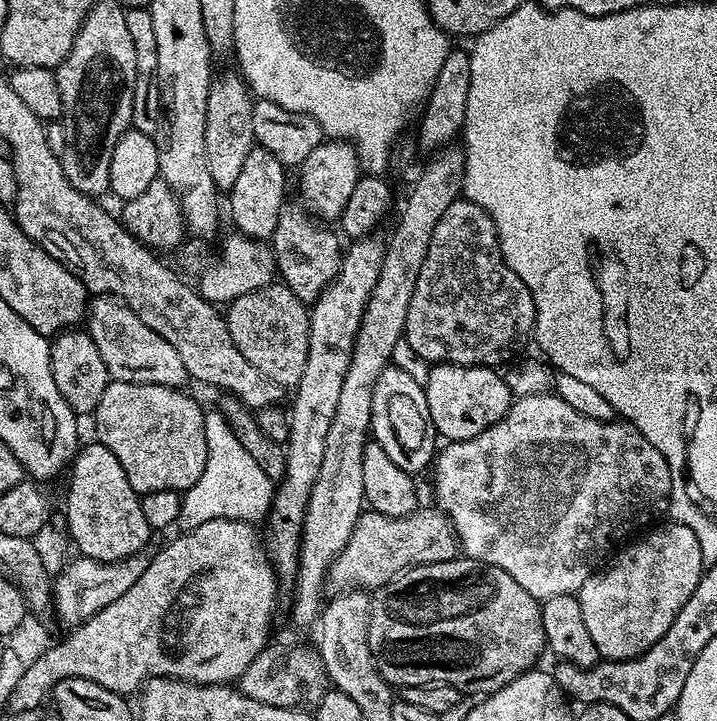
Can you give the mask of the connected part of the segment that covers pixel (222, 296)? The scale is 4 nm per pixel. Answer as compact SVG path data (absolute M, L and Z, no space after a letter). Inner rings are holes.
M231 234L220 244L220 252L213 256L204 256L200 260L200 265L196 268L196 280L194 287L202 298L206 298L210 303L217 306L227 306L233 300L242 298L242 294L250 294L262 286L273 283L277 279L276 255L272 253L271 247L263 240L251 240L249 236Z

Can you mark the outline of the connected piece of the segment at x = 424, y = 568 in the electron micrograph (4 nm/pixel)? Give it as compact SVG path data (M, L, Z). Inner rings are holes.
M457 558L446 562L434 562L433 564L419 564L416 568L408 568L401 572L390 582L386 582L380 588L371 593L372 605L370 606L370 630L368 631L368 641L372 657L376 663L377 670L382 674L382 678L387 684L409 688L410 686L422 686L423 684L449 684L454 686L461 694L468 692L480 692L487 694L497 692L502 686L506 686L515 676L521 676L523 672L529 671L532 664L540 656L540 651L545 651L544 627L542 626L542 614L540 613L541 601L535 600L506 570L498 566L486 563L485 560L469 560L467 558Z

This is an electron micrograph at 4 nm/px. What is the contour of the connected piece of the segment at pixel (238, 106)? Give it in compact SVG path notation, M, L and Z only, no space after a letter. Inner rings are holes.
M239 71L224 72L215 77L206 102L206 166L210 166L210 178L218 190L231 190L238 173L246 163L246 154L257 147L254 138L253 93L248 81Z

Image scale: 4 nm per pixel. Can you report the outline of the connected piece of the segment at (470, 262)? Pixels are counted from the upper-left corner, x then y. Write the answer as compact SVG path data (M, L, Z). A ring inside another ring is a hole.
M463 198L456 200L448 207L446 214L442 214L438 226L434 226L434 238L430 238L430 250L426 250L426 262L422 262L422 270L418 270L418 282L414 282L414 298L410 298L410 310L406 310L404 339L410 342L414 354L418 354L418 358L425 360L429 366L433 364L474 366L477 364L483 368L496 368L507 365L513 357L520 354L515 354L515 352L523 350L524 343L527 340L529 343L533 339L535 331L536 307L534 306L534 298L530 294L526 282L522 282L522 278L518 278L518 274L514 274L514 270L510 270L510 266L506 266L504 255L500 253L500 240L496 237L495 222L490 218L490 214L486 214L486 210L482 210L482 206Z

